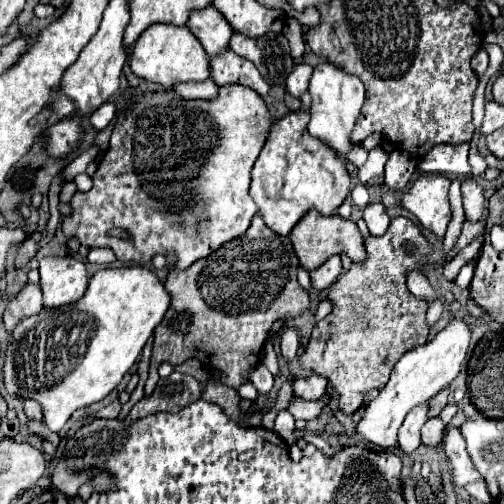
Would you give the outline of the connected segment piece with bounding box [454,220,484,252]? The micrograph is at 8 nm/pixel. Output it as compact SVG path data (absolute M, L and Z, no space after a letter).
M480 220L480 222L464 222L464 226L462 226L462 234L460 234L460 238L458 238L458 244L456 244L456 250L454 252L458 252L460 248L464 248L466 244L470 244L478 234L482 234L484 232L484 222Z

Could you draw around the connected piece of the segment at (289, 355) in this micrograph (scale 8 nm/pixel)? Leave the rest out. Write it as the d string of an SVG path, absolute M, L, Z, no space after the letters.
M284 328L280 334L280 348L282 348L282 356L286 362L292 362L296 358L298 346L300 346L298 332L294 328Z

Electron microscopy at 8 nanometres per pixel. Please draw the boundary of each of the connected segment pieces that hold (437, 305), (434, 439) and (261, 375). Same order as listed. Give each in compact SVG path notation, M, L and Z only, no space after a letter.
M435 300L428 304L428 310L426 314L426 321L431 328L442 316L443 304L440 300Z
M432 418L422 428L422 444L426 446L440 446L446 432L446 424L440 418Z
M258 364L258 366L252 368L252 372L250 372L250 382L252 382L256 388L260 388L262 394L266 394L266 392L272 390L272 374L268 372L268 368L264 368L264 364Z

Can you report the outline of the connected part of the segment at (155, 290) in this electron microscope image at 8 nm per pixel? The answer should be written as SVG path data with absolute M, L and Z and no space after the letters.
M142 266L98 270L90 278L86 294L78 302L52 310L44 306L38 316L28 316L26 320L20 320L20 324L16 324L16 328L6 340L2 362L6 394L18 396L22 400L36 400L42 406L44 424L52 432L60 432L76 410L100 402L120 384L122 376L140 356L154 328L164 318L168 306L170 294L164 290L164 284L152 270Z

